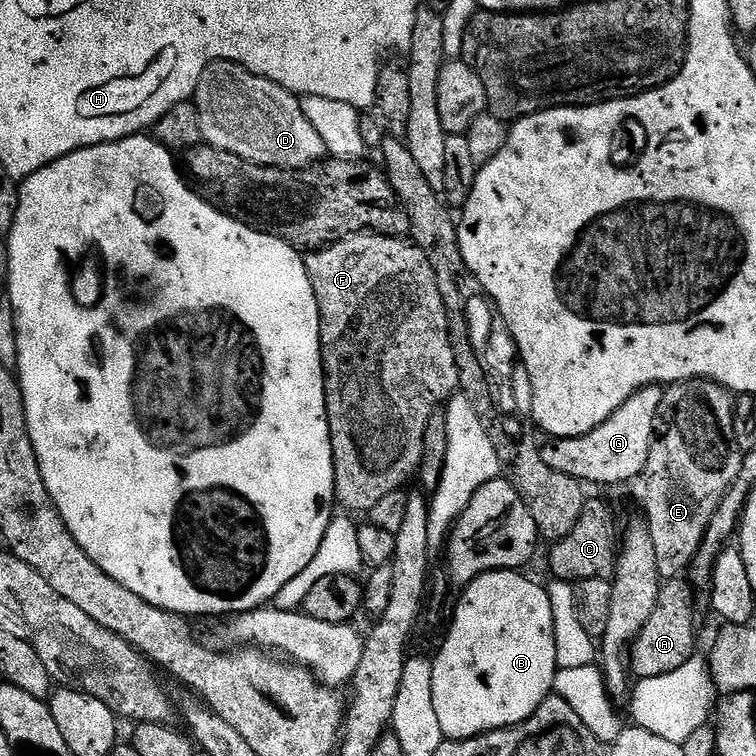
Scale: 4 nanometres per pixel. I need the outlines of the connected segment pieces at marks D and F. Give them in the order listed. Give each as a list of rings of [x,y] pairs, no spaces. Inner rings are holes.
[[[215,60],[198,78],[194,103],[198,112],[200,134],[203,143],[211,148],[226,150],[230,154],[238,154],[246,162],[261,164],[267,168],[290,168],[299,170],[319,165],[326,153],[322,138],[314,126],[310,126],[306,116],[302,114],[301,97],[287,92],[282,86],[270,82],[265,76],[246,70],[241,64],[229,60]]]
[[[358,232],[329,244],[327,248],[319,248],[304,256],[306,274],[310,278],[310,286],[314,286],[314,298],[318,298],[318,314],[320,315],[320,353],[324,363],[324,389],[326,390],[326,414],[330,426],[330,442],[334,458],[334,490],[336,504],[348,514],[367,514],[386,494],[394,494],[405,487],[408,479],[417,475],[422,462],[423,439],[426,436],[427,422],[435,411],[443,409],[453,396],[457,395],[460,379],[458,366],[454,358],[454,350],[448,334],[448,311],[444,306],[442,292],[438,290],[438,280],[434,278],[434,268],[426,259],[426,254],[418,250],[411,239],[399,236],[381,236],[375,232]]]

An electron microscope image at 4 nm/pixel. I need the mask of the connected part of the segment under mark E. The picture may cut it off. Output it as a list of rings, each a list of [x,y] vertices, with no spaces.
[[[710,379],[684,380],[680,384],[670,384],[664,388],[656,435],[650,446],[646,466],[638,478],[640,489],[636,492],[636,500],[644,511],[641,512],[643,519],[648,521],[650,538],[654,538],[654,554],[658,554],[658,570],[664,580],[674,580],[687,573],[702,546],[704,535],[710,526],[710,518],[714,518],[721,498],[738,478],[744,453],[736,445],[735,409],[733,393]]]

